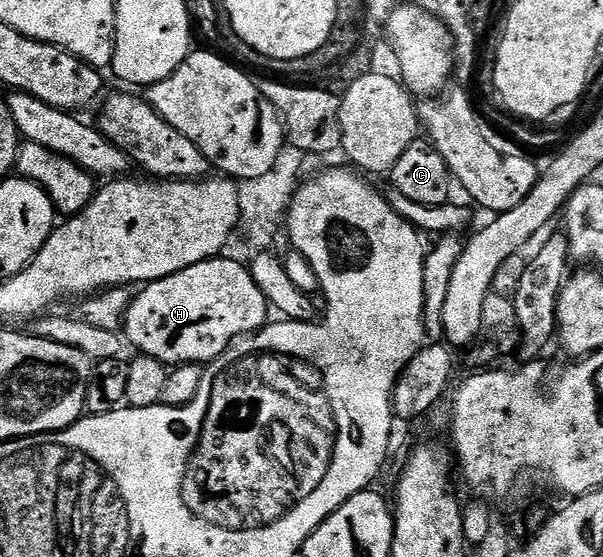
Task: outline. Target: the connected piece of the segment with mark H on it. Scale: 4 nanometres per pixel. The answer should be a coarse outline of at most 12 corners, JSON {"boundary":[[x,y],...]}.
{"boundary":[[205,260],[145,285],[125,339],[205,366],[265,329],[249,267]]}

